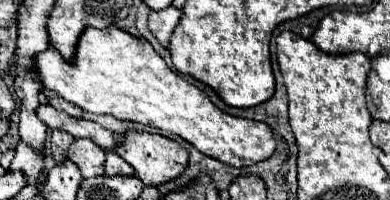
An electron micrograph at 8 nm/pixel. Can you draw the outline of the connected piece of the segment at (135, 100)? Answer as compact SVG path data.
M88 27L80 35L74 65L66 63L54 47L48 47L48 51L36 57L36 67L46 89L60 93L66 101L82 107L84 111L170 131L194 145L200 153L226 165L250 167L266 161L276 149L270 125L232 117L220 111L212 105L204 91L176 75L146 39L132 37L118 27Z

